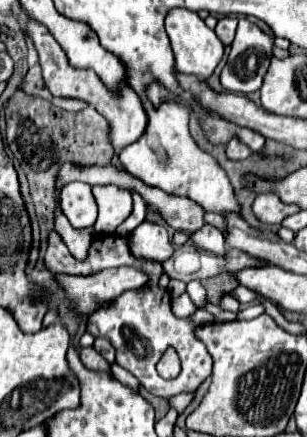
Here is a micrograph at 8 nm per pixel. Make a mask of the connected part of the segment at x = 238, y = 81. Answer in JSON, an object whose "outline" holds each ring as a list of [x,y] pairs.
{"outline":[[[240,19],[228,61],[220,73],[222,87],[230,93],[242,93],[242,95],[258,91],[262,87],[262,79],[266,75],[270,57],[272,57],[272,37],[266,35],[258,25],[250,23],[248,19]]]}

